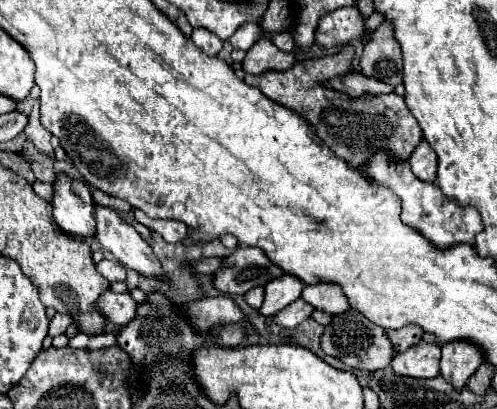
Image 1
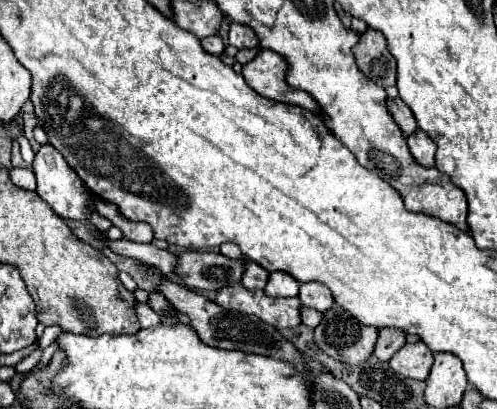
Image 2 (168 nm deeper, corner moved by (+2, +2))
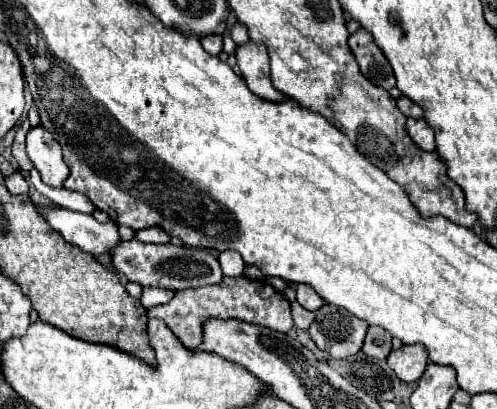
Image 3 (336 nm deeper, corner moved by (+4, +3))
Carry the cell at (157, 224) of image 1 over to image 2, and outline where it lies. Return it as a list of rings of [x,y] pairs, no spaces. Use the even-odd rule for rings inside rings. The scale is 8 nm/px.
[[[42,144],[34,162],[32,162],[32,170],[36,174],[36,180],[38,180],[38,196],[50,204],[50,208],[62,216],[62,218],[70,218],[70,220],[90,220],[90,224],[96,228],[96,230],[108,230],[112,226],[112,222],[96,212],[88,212],[86,208],[86,202],[90,198],[90,192],[86,192],[86,186],[84,182],[78,178],[78,174],[74,174],[74,170],[66,164],[66,160],[62,158],[62,154],[58,150],[54,150],[54,146],[50,144]]]

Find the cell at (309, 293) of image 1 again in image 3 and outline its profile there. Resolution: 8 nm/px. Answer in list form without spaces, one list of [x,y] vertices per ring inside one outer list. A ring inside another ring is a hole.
[[[304,283],[296,285],[296,301],[302,307],[306,307],[308,311],[318,311],[324,305],[324,301],[320,299],[320,295],[310,285],[304,285]]]

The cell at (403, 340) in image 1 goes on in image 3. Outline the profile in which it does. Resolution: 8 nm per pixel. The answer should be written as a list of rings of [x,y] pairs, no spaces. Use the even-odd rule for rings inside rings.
[[[370,327],[362,351],[374,359],[386,359],[392,351],[392,335],[380,327]]]

